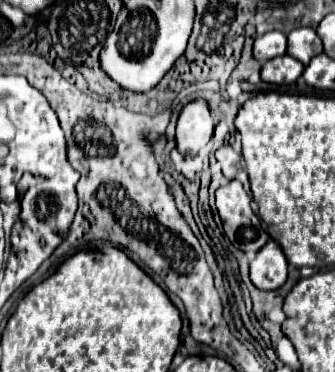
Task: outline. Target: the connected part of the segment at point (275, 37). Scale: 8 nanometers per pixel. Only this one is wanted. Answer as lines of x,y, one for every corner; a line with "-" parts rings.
269,31
255,39
253,45
253,57
263,65
273,57
279,57
287,53
287,35
281,31

